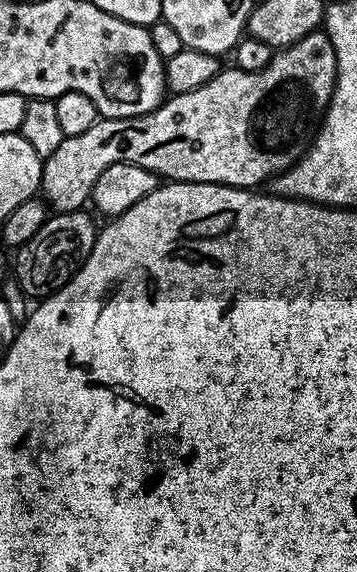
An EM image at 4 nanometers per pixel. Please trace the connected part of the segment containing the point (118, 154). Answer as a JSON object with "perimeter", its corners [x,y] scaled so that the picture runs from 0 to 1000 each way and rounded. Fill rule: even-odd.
{"perimeter":[[[913,54],[868,56],[849,70],[838,70],[821,80],[773,89],[759,100],[754,115],[742,115],[731,122],[689,126],[655,115],[627,117],[608,135],[611,145],[625,145],[625,154],[552,150],[552,157],[493,161],[476,171],[459,173],[443,189],[431,189],[426,196],[412,196],[401,203],[328,206],[325,210],[280,206],[269,217],[249,220],[249,227],[238,227],[238,234],[179,238],[171,255],[160,255],[160,262],[148,262],[148,269],[126,274],[120,280],[120,320],[115,323],[118,348],[157,372],[224,369],[252,351],[255,334],[272,318],[272,311],[283,311],[283,304],[294,304],[294,297],[319,287],[381,287],[468,318],[499,318],[504,322],[627,322],[644,329],[723,330],[728,325],[737,325],[725,322],[742,320],[748,313],[751,320],[762,311],[779,308],[784,301],[801,301],[860,264],[882,233],[899,222],[899,212],[927,177],[927,166],[938,156],[941,122],[944,94],[933,87],[933,73],[916,65]]]}

